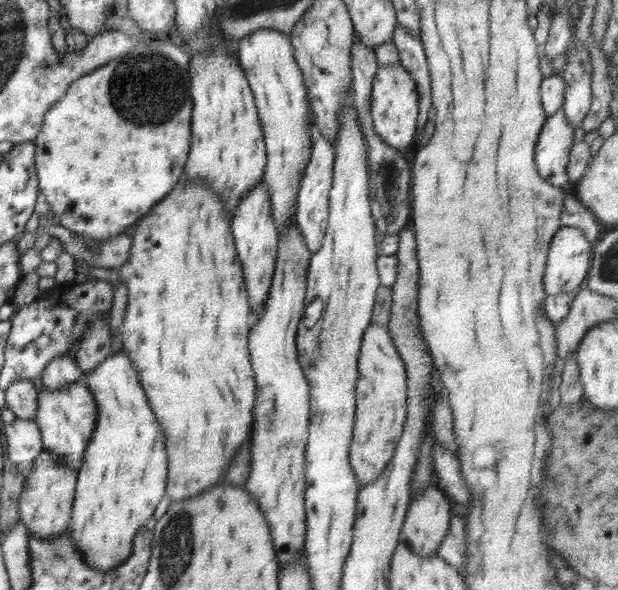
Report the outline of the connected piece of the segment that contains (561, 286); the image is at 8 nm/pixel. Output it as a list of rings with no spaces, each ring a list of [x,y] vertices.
[[[562,226],[551,239],[543,288],[548,295],[584,286],[592,260],[593,243],[577,227]]]

